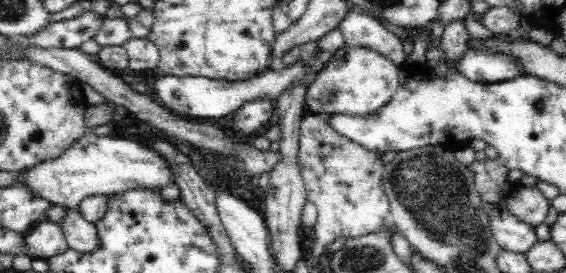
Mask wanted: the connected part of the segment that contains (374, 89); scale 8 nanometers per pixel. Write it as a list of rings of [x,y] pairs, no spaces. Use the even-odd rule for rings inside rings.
[[[345,45],[334,53],[324,53],[326,63],[306,92],[306,111],[353,117],[372,115],[393,98],[399,88],[399,67],[369,48]]]

